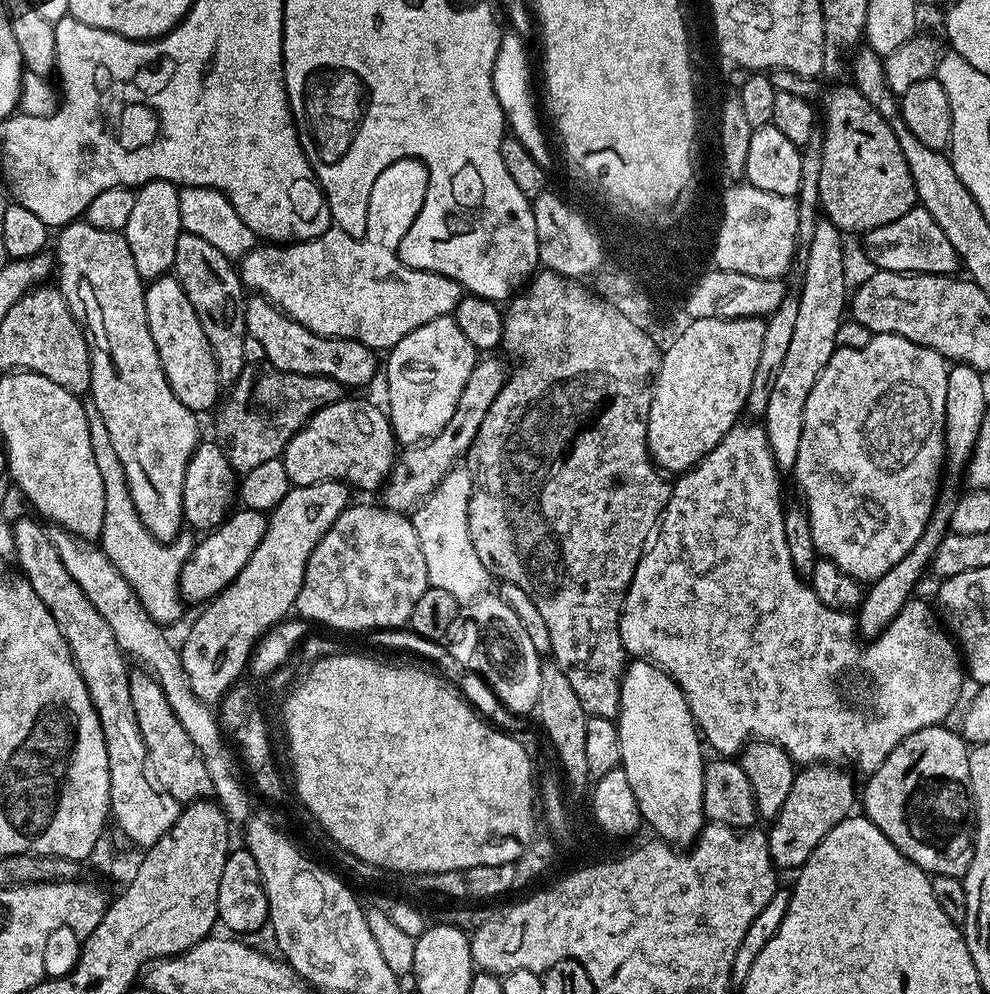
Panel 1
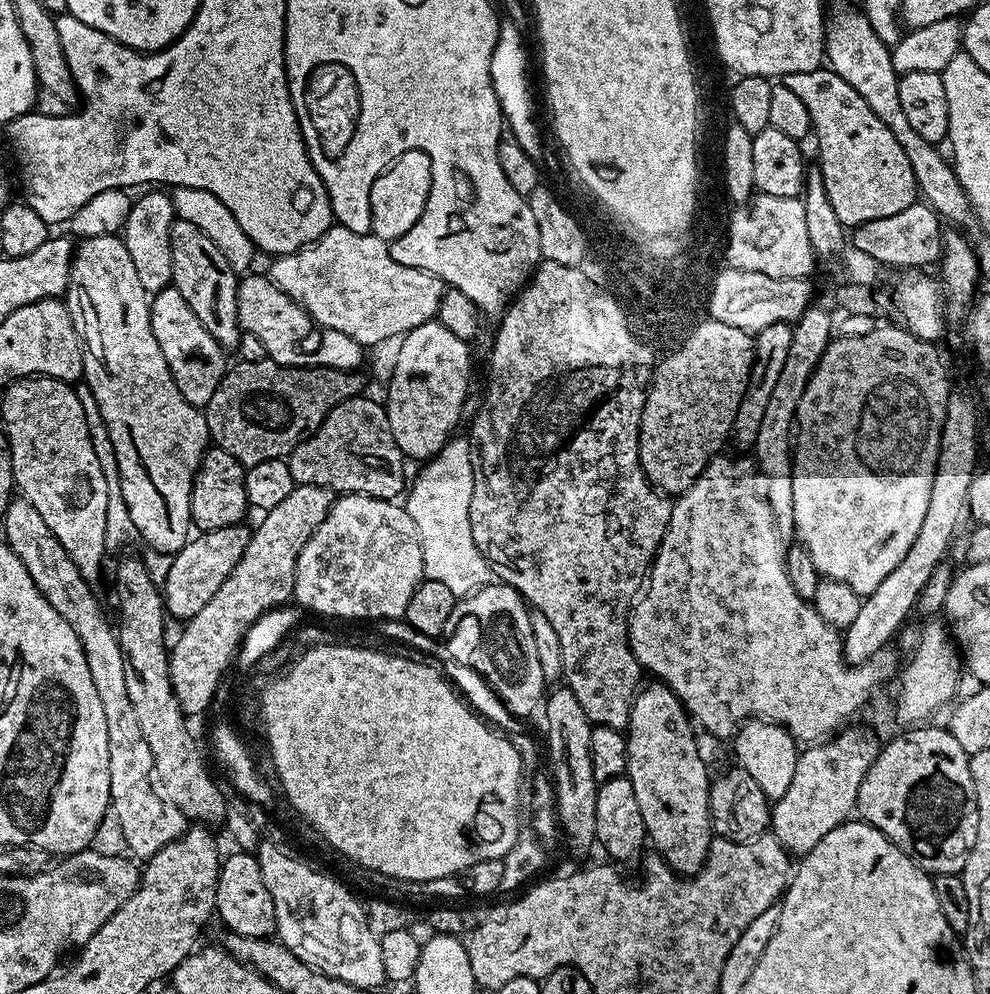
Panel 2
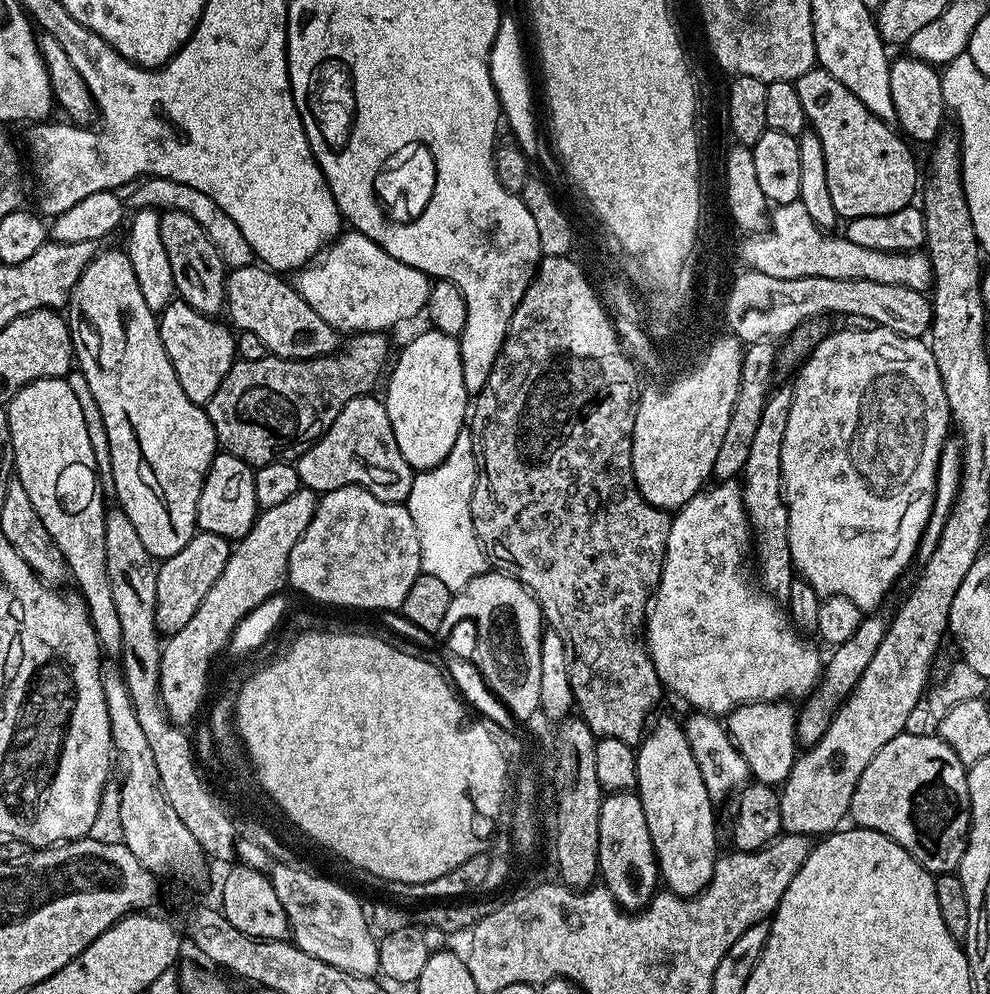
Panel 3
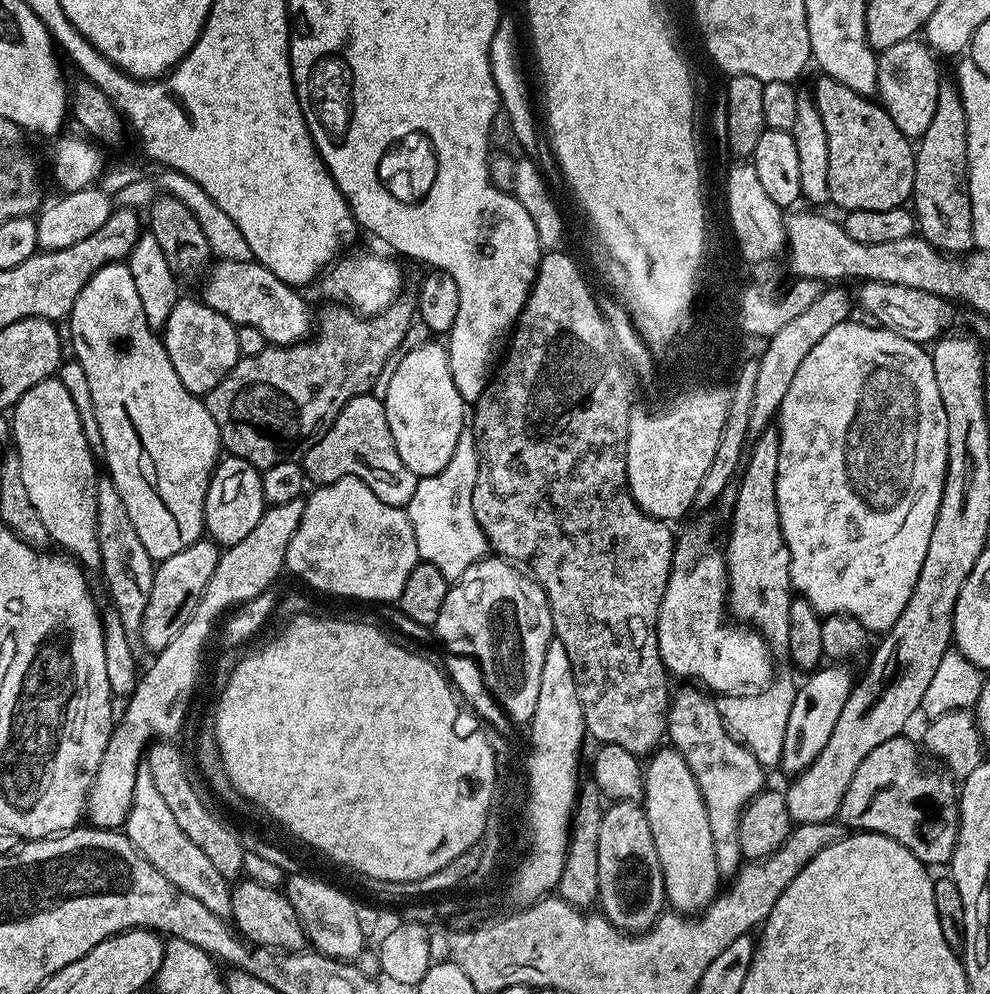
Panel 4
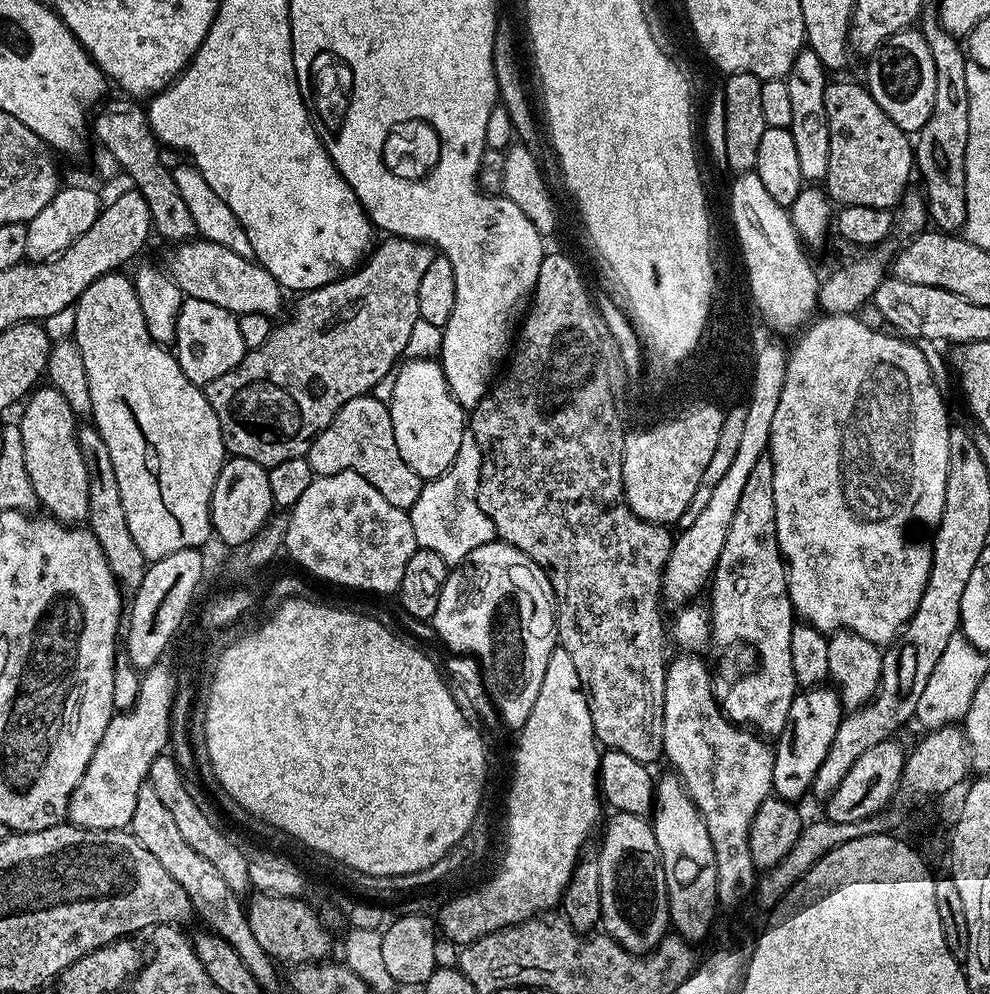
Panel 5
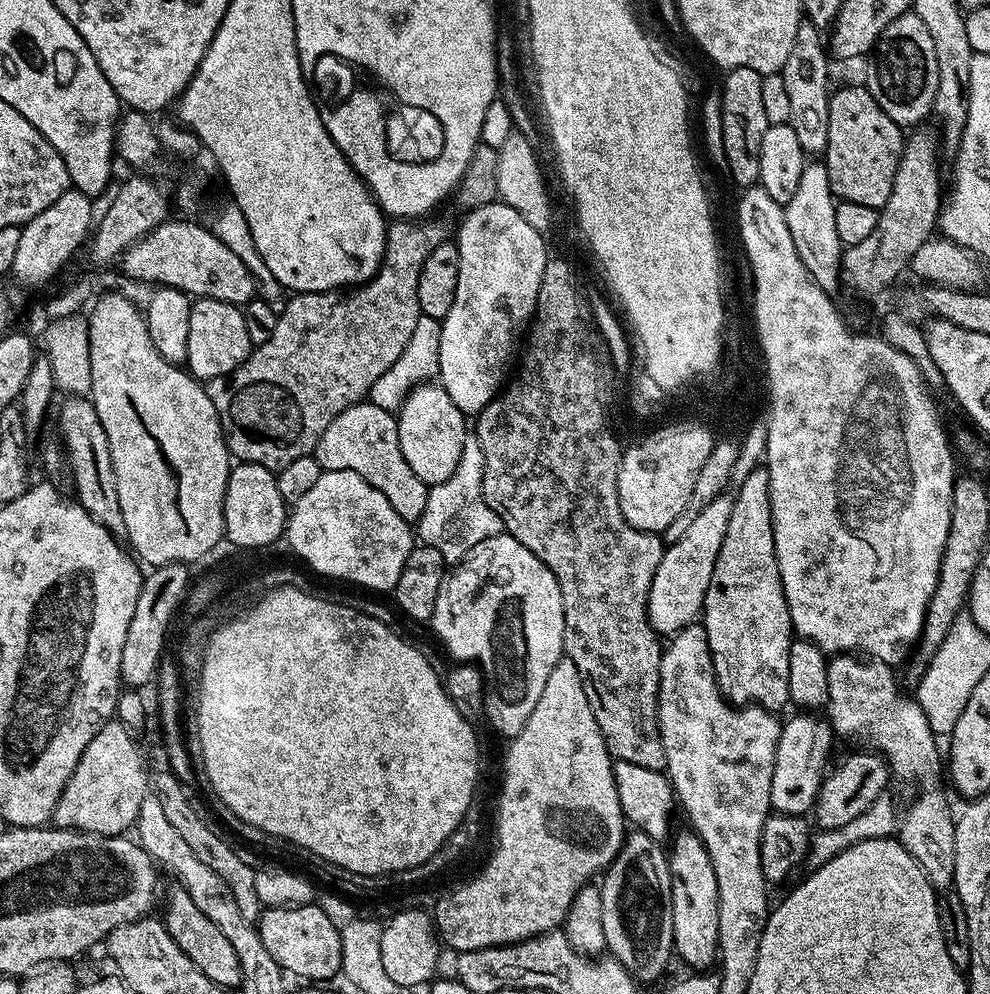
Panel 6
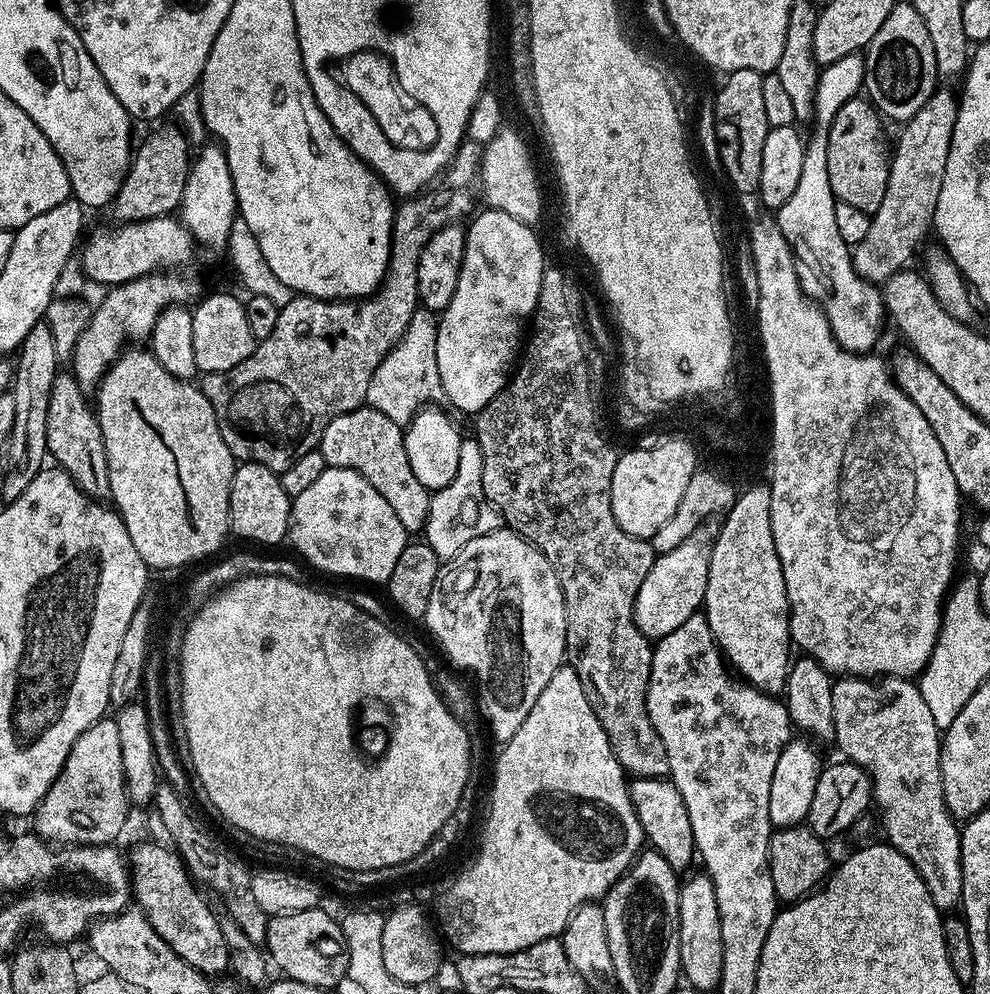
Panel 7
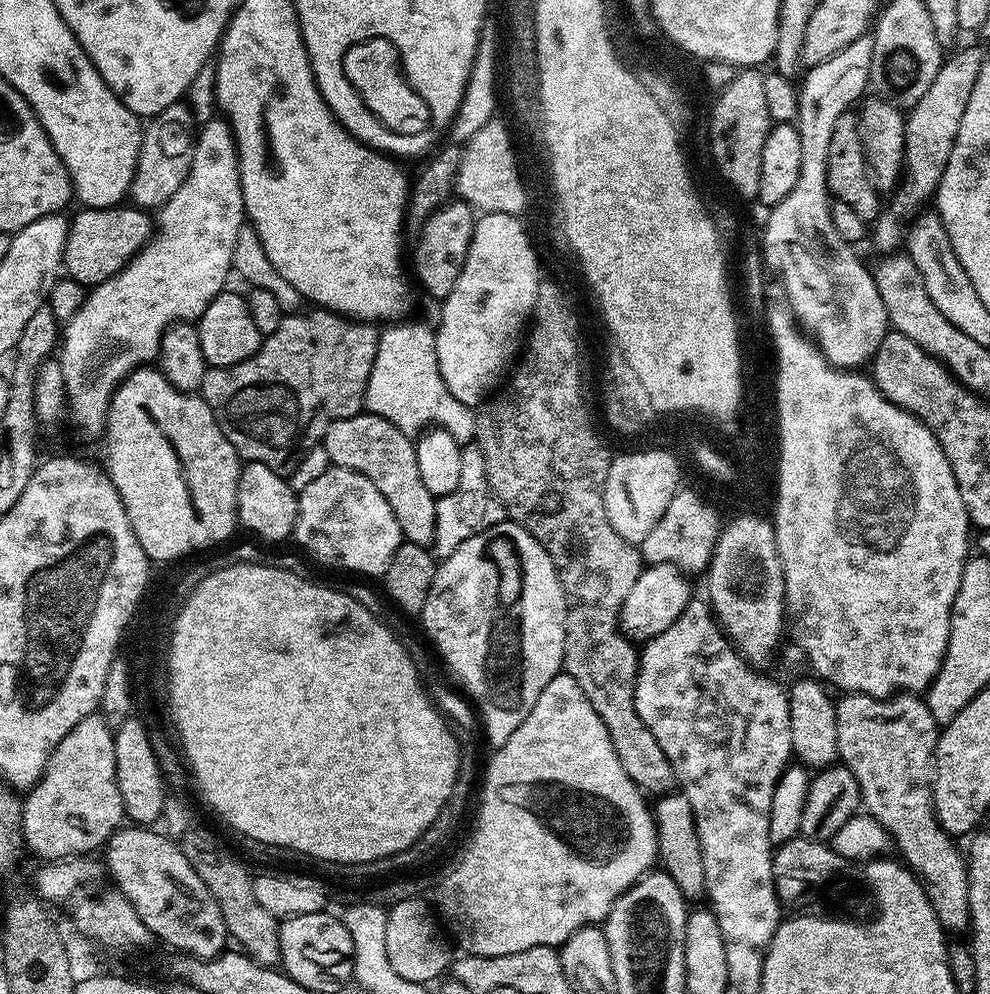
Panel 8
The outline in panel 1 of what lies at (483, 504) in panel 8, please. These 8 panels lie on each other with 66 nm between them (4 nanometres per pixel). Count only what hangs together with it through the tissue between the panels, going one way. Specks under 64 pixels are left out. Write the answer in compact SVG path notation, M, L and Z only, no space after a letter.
M467 467L451 468L440 485L424 499L423 504L411 513L410 519L422 546L422 558L426 558L426 574L429 585L438 590L447 590L461 602L480 599L489 591L490 574L482 566L482 558L470 542L468 507L472 493L472 474Z

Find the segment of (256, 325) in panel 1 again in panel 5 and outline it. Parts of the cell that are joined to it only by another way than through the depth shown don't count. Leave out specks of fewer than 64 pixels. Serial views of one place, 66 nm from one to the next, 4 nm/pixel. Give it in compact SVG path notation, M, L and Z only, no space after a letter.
M193 238L175 245L172 257L166 263L167 271L187 298L198 298L202 302L214 302L222 310L230 310L237 317L242 314L258 314L276 318L284 304L285 289L280 287L271 274L255 259L247 260L226 246L218 246L203 238Z

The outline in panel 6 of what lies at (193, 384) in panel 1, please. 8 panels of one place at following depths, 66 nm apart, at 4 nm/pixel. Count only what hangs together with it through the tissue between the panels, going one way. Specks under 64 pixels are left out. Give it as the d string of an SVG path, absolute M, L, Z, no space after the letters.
M197 299L190 310L190 338L186 342L187 371L207 382L230 374L249 356L254 345L246 334L246 318L237 305L221 300Z

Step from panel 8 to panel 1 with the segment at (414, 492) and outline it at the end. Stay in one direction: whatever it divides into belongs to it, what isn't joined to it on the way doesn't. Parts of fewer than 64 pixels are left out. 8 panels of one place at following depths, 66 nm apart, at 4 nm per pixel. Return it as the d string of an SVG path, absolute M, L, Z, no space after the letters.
M342 398L319 408L290 438L282 459L293 485L313 484L323 480L343 480L356 488L384 487L398 455L398 441L383 407L368 400Z

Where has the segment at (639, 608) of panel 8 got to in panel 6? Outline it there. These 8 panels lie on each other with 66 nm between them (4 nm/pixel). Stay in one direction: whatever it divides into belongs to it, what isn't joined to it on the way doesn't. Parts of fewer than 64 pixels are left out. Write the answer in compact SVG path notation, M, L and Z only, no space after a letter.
M735 491L721 492L702 514L698 514L698 518L694 518L690 530L686 530L678 542L665 547L648 595L648 621L661 637L671 637L688 624L697 623L703 613L706 590L710 590L710 578L714 578L714 562L718 562L718 550L722 550L722 538L726 538L726 526L730 526L735 501Z

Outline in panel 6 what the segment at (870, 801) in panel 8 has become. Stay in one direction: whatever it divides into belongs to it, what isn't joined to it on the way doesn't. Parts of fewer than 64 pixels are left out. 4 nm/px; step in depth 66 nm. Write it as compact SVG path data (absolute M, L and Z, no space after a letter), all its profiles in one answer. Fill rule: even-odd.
M856 654L833 655L826 670L826 719L837 737L845 736L848 740L857 740L860 743L857 745L885 757L893 777L901 776L904 780L932 780L942 770L942 748L941 745L940 748L936 745L938 736L932 732L919 702L911 695L903 696L900 693L900 684L892 672L895 672L893 665L881 660L861 658ZM924 792L908 809L903 809L898 820L898 839L904 849L918 862L922 874L937 890L953 887L954 878L954 812L948 809L948 800L940 792Z

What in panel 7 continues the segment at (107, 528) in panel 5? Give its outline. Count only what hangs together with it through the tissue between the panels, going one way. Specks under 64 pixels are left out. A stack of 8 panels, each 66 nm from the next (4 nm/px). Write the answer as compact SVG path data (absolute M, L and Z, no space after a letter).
M58 374L50 386L50 402L46 406L46 442L51 457L90 499L104 502L112 495L110 472L106 462L106 446L100 429L100 418L84 401L85 391L71 374Z

